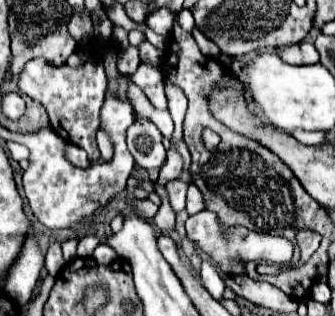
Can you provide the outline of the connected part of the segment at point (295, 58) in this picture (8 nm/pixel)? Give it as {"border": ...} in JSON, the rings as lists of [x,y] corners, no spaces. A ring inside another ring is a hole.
{"border":[[[299,42],[293,46],[279,48],[279,56],[287,64],[317,64],[319,62],[319,52],[309,42]]]}

